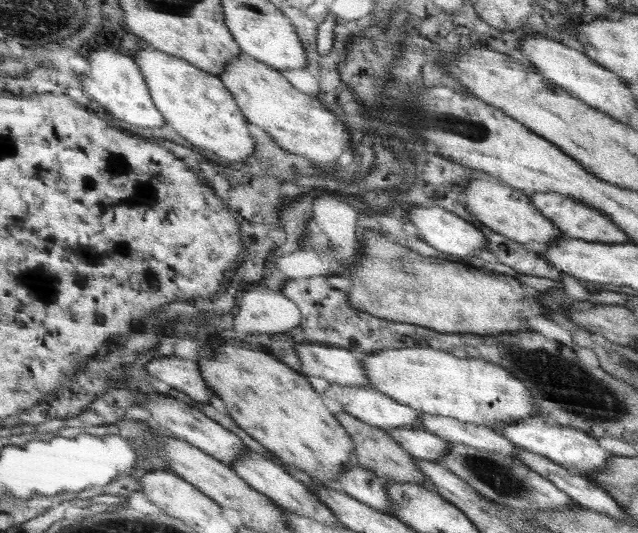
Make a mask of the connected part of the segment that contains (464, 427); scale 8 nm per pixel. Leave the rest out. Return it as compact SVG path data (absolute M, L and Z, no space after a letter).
M426 413L420 414L418 421L420 421L420 428L433 432L449 442L458 442L485 451L504 452L512 457L519 452L519 447L502 433L484 425Z

